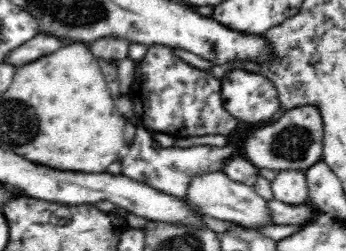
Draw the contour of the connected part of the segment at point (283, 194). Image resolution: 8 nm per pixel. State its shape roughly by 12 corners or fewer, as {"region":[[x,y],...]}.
{"region":[[305,170],[278,171],[271,182],[274,199],[306,204]]}

